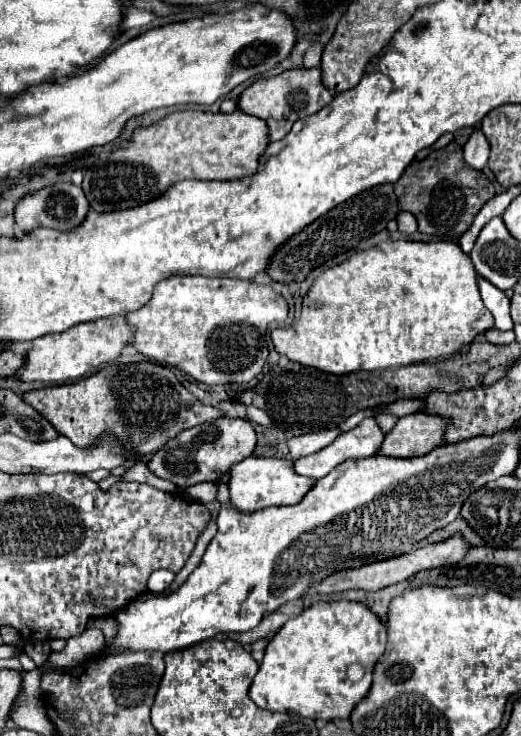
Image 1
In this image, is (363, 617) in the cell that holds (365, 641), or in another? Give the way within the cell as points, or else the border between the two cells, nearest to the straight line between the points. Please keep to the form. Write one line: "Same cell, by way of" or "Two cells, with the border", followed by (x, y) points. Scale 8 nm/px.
Same cell, by way of (362, 630)

